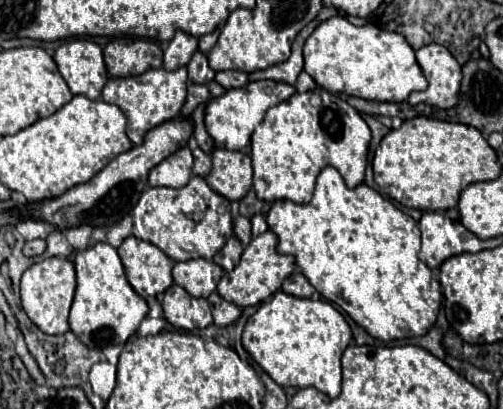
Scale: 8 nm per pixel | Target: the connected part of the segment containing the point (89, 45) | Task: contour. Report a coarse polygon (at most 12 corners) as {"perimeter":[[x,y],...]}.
{"perimeter":[[83,38],[53,60],[71,94],[101,98],[109,74],[103,52]]}

